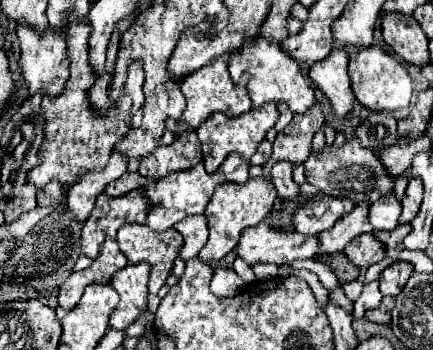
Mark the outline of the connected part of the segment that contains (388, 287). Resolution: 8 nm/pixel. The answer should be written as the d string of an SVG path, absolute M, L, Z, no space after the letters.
M397 261L393 265L389 265L387 269L381 271L379 277L379 289L383 295L397 295L401 291L401 287L407 283L409 275L413 273L413 265L405 263L405 261Z

